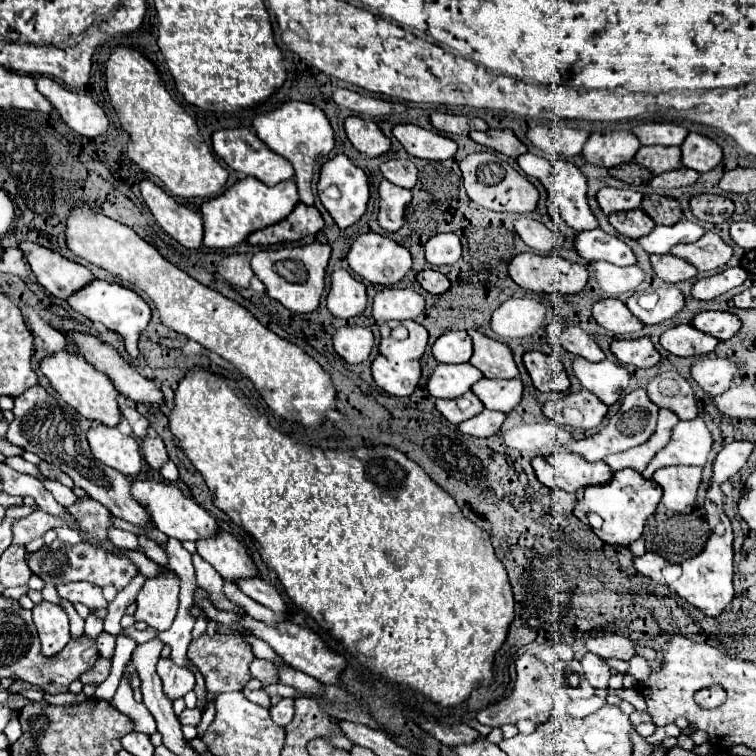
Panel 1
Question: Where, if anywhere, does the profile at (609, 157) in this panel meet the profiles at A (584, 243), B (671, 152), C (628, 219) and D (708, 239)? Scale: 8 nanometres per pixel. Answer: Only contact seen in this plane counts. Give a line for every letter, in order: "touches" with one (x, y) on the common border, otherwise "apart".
A: apart
B: touches (636, 152)
C: apart
D: apart

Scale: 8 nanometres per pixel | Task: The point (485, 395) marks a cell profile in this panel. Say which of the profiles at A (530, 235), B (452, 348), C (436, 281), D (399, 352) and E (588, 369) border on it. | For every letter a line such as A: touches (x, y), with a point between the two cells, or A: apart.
A: apart
B: apart
C: apart
D: apart
E: apart

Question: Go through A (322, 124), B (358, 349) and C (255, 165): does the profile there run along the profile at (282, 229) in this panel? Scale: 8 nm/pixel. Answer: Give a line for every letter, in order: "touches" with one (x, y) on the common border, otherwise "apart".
A: touches (305, 203)
B: apart
C: apart

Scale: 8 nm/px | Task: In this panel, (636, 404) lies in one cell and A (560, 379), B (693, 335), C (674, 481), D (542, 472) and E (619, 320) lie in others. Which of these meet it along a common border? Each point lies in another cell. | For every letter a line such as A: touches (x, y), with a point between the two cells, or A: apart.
A: apart
B: apart
C: apart
D: touches (583, 457)
E: apart

